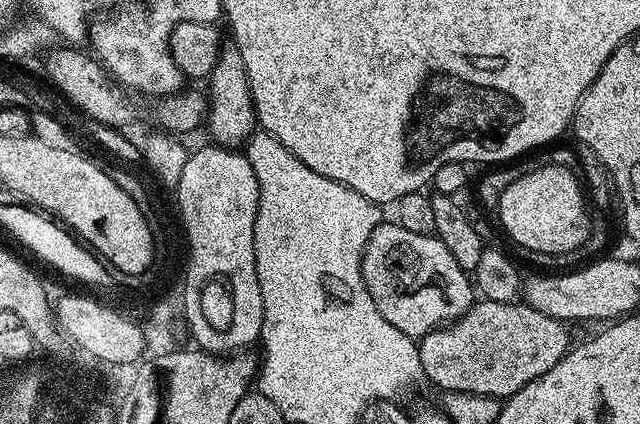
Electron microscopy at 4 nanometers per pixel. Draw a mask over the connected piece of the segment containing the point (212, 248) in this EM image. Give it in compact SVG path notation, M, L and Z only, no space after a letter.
M208 145L193 151L188 156L183 173L180 174L175 192L181 197L181 206L184 207L185 220L189 225L189 233L193 238L192 271L189 271L188 306L183 312L185 323L193 334L193 339L198 348L218 357L228 357L234 353L244 352L252 343L256 344L261 338L263 329L263 293L259 289L259 277L255 269L255 217L259 205L259 181L255 181L255 169L251 169L251 161L237 149Z

